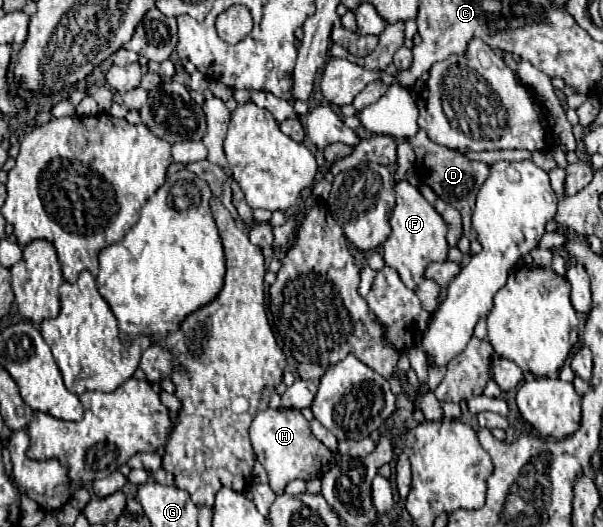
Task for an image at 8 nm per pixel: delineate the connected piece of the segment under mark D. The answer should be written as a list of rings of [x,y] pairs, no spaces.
[[[421,129],[415,137],[409,139],[411,145],[413,145],[413,151],[417,155],[417,161],[415,161],[415,171],[419,175],[419,179],[425,183],[427,179],[427,185],[445,201],[445,203],[451,203],[463,217],[463,235],[473,241],[477,235],[471,227],[471,211],[475,207],[475,197],[481,189],[481,185],[487,181],[487,175],[489,175],[489,165],[487,163],[481,163],[481,161],[471,161],[467,159],[465,155],[461,155],[459,151],[451,151],[449,147],[443,147],[435,141],[431,141],[427,137],[427,133]]]

